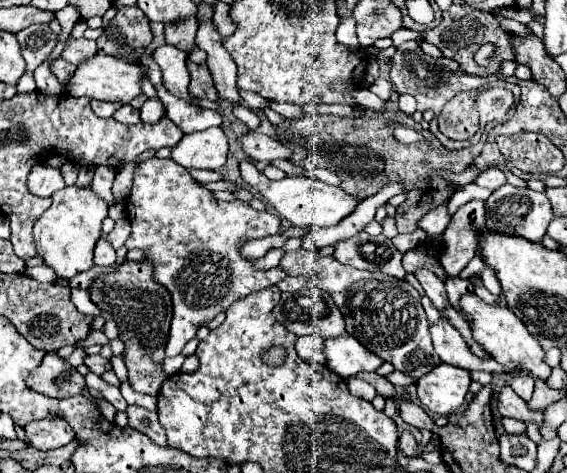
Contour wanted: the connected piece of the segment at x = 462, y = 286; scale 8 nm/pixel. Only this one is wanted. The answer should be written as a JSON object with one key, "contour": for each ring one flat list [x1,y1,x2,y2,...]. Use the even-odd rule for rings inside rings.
{"contour":[[461,278,445,280,445,288,447,288,447,298,455,308,457,308,457,296,461,296,461,292,473,292,473,284]]}

